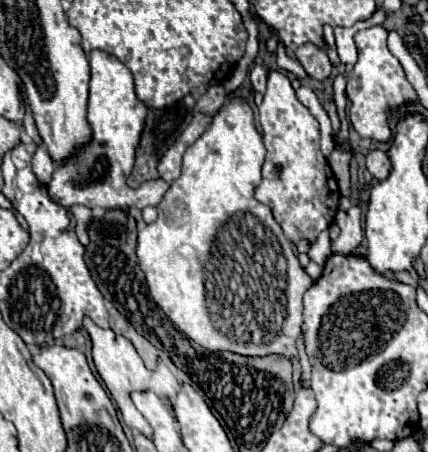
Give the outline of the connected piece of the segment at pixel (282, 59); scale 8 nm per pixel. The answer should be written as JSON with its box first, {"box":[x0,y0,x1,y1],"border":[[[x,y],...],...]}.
{"box":[276,41,308,79],"border":[[[280,41],[276,49],[277,64],[279,68],[292,73],[299,79],[307,78],[308,75],[304,68],[300,65],[297,60],[293,60],[286,55],[286,51],[283,43]]]}

